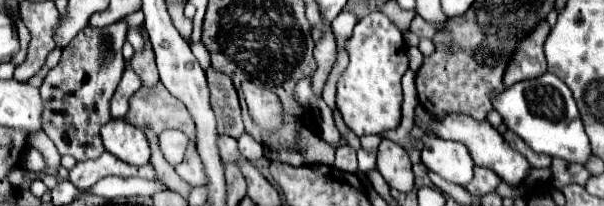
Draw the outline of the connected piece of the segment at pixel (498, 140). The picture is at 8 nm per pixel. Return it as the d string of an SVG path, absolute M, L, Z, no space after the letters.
M419 105L419 107L415 109L415 123L417 123L421 129L431 129L431 133L433 133L435 137L465 143L465 147L469 149L469 153L471 153L475 165L487 167L487 169L495 171L495 173L501 177L501 181L505 181L507 185L513 185L513 187L521 185L521 183L525 181L525 177L529 175L529 171L531 171L529 161L527 161L523 155L519 155L517 151L513 151L513 149L505 143L503 135L501 135L489 121L475 121L475 119L471 119L471 117L467 117L467 115L447 115L447 119L433 119L433 115L431 115L429 111L425 111L425 109Z

